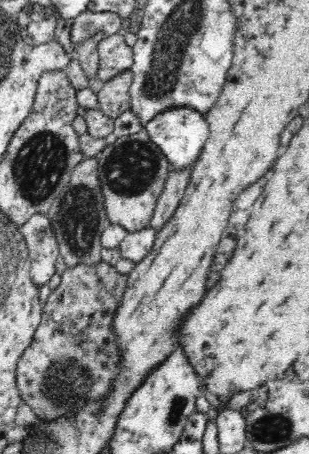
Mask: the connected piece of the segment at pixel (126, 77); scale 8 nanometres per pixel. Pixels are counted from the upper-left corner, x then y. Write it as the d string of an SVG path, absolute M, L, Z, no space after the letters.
M131 69L117 74L109 82L99 84L96 90L99 109L111 119L117 118L122 112L130 108L130 86L133 83Z

